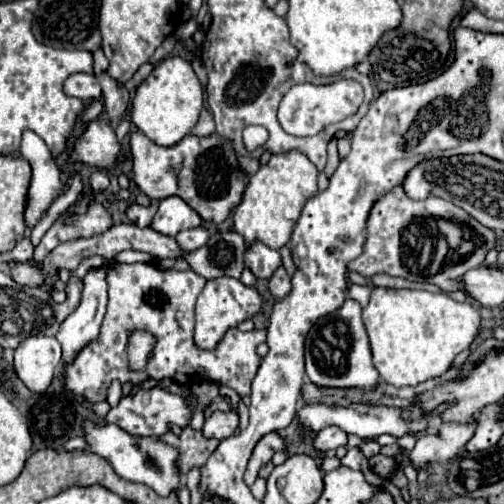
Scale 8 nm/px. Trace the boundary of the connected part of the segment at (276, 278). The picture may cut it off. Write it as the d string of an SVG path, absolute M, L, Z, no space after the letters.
M278 267L272 273L272 277L268 281L268 289L274 295L274 299L282 299L282 297L288 295L288 291L290 291L290 275L284 271L284 267Z

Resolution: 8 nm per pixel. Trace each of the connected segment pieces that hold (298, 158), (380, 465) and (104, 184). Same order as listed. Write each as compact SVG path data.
M288 151L272 155L266 165L254 173L244 189L242 201L234 209L234 229L244 237L246 245L252 241L262 241L270 249L280 249L290 241L292 229L302 211L302 203L316 195L318 191L318 169L300 151Z
M376 455L370 459L370 467L382 475L384 479L390 479L394 475L394 467L396 467L396 461L394 457L386 457L386 455Z
M100 169L92 171L92 175L90 175L90 187L92 187L94 191L108 189L108 185L110 185L110 181L108 181L108 175L106 175L104 171L100 171Z

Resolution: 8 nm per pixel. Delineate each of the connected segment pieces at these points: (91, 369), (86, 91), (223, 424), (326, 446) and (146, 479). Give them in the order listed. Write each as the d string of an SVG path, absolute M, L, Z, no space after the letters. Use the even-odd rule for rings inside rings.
M152 263L116 265L108 275L108 311L106 311L106 317L102 321L100 335L90 345L82 347L76 353L74 361L68 363L68 367L64 369L66 389L70 389L76 395L82 395L90 403L98 403L98 401L106 399L106 391L114 379L118 379L123 384L124 381L140 383L146 379L158 379L160 381L164 377L170 377L184 387L194 387L202 381L214 381L214 383L220 383L220 385L234 389L240 396L249 396L250 383L252 383L252 379L260 367L260 355L256 353L256 347L258 347L258 343L266 341L266 333L260 329L244 332L238 328L232 328L225 333L214 350L202 350L200 347L196 347L196 343L194 343L194 303L196 303L196 297L200 295L204 285L206 285L206 279L196 275L192 269L186 269L186 271L158 269ZM134 331L148 331L156 339L154 349L152 349L150 359L148 359L148 367L142 371L134 371L128 367L126 345L128 345L130 333L134 333Z
M74 73L64 81L64 93L82 101L92 101L102 97L98 79L92 73Z
M232 407L230 411L212 411L206 415L204 421L204 435L206 437L216 437L216 439L226 439L230 435L234 435L234 431L238 429L238 409Z
M330 425L326 429L322 429L318 433L318 437L314 439L314 447L318 451L330 451L330 449L338 449L340 445L346 445L348 443L348 433L344 433L340 427L336 425Z
M84 421L84 437L88 441L88 449L108 459L114 467L114 471L128 481L134 483L146 483L152 487L158 495L166 497L172 491L180 489L180 477L178 469L174 465L178 451L174 447L158 441L156 437L134 437L122 431L118 425L94 425L92 421Z

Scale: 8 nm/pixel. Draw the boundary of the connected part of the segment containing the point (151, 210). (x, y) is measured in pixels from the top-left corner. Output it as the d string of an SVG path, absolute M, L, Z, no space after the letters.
M150 201L150 205L136 205L136 203L128 203L126 209L126 217L136 223L138 227L150 227L154 213L158 211L158 201Z

